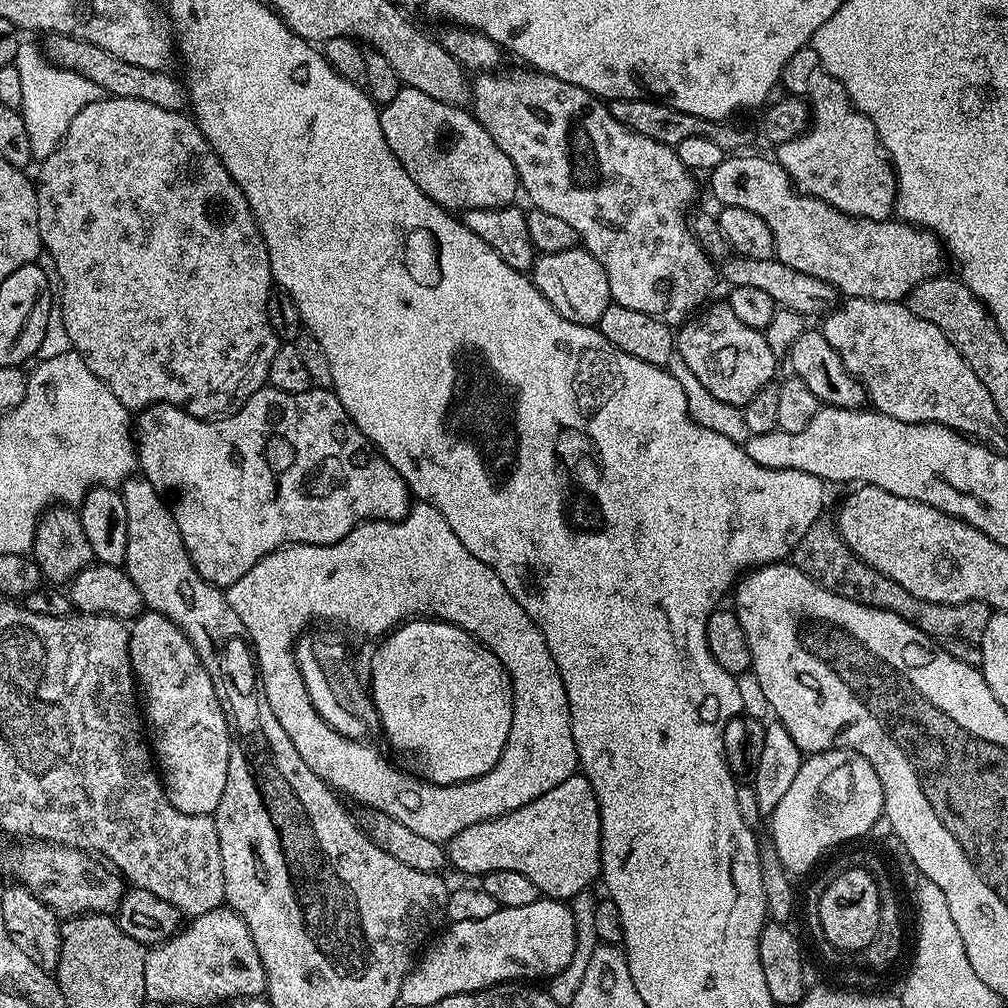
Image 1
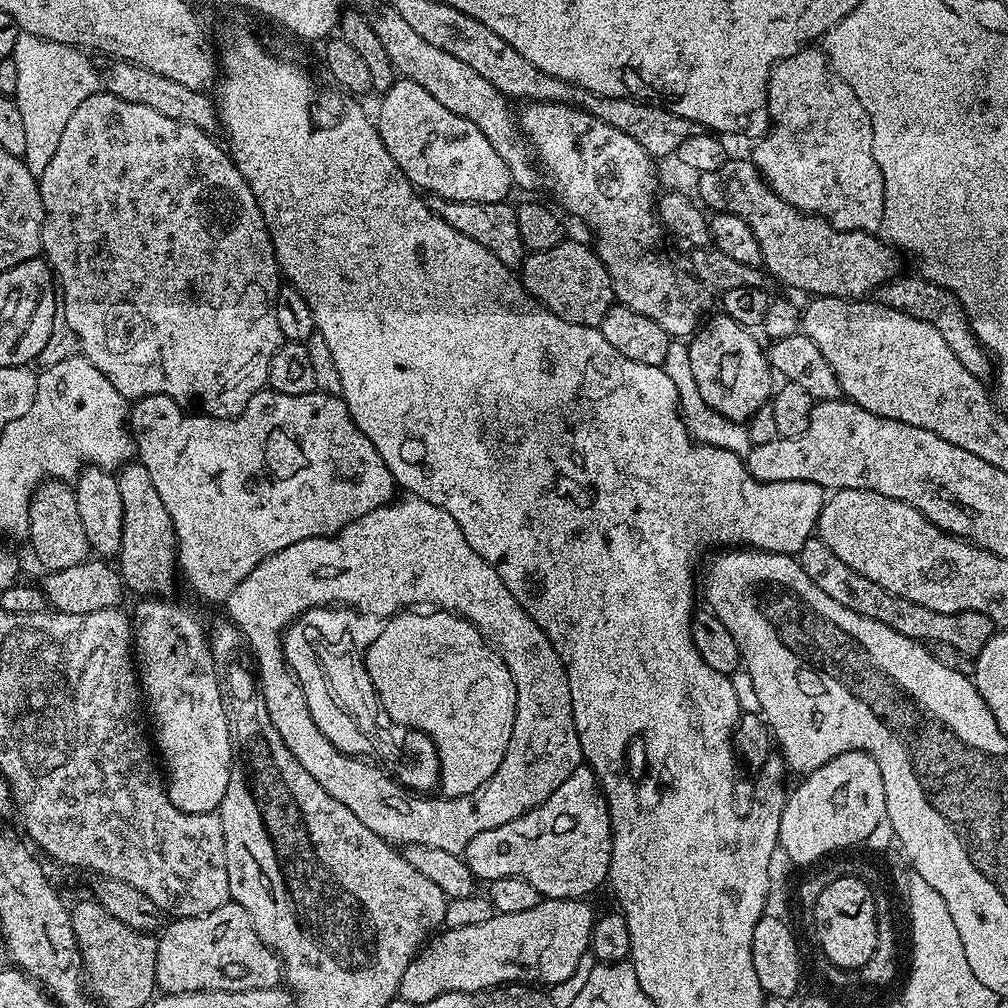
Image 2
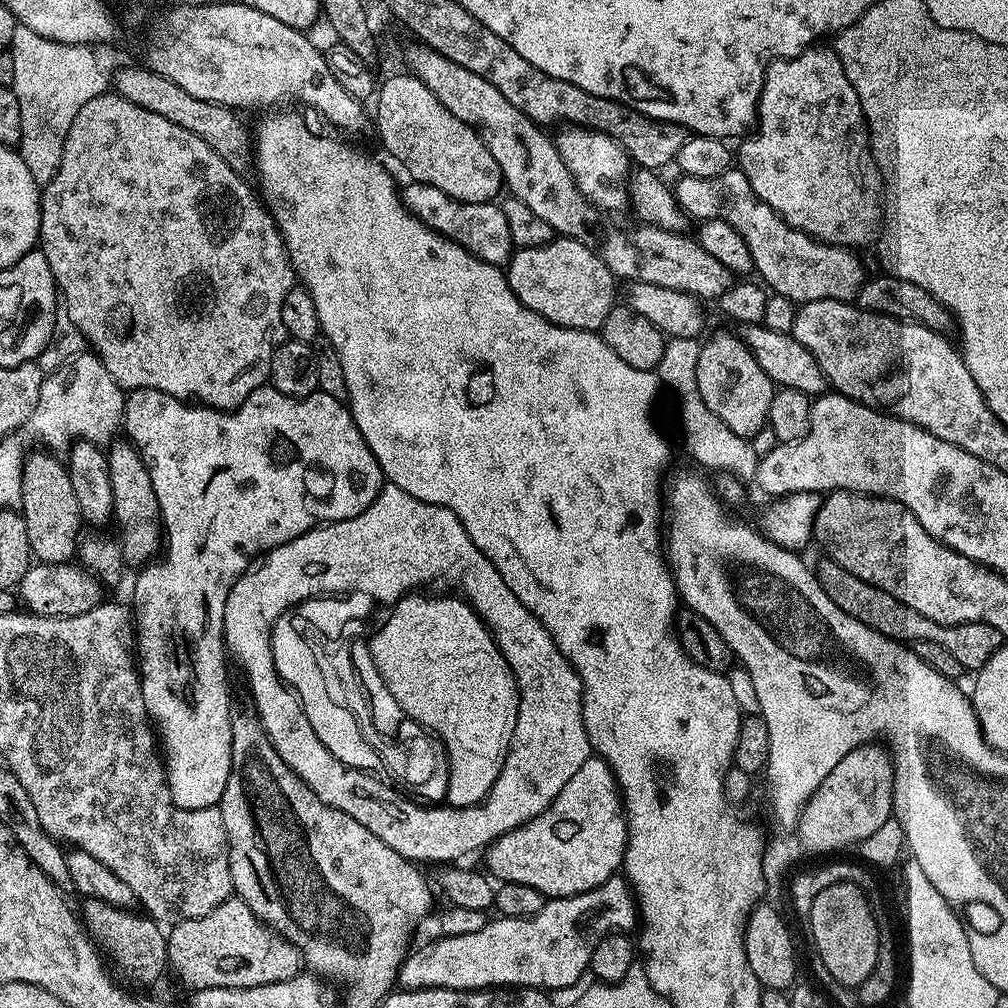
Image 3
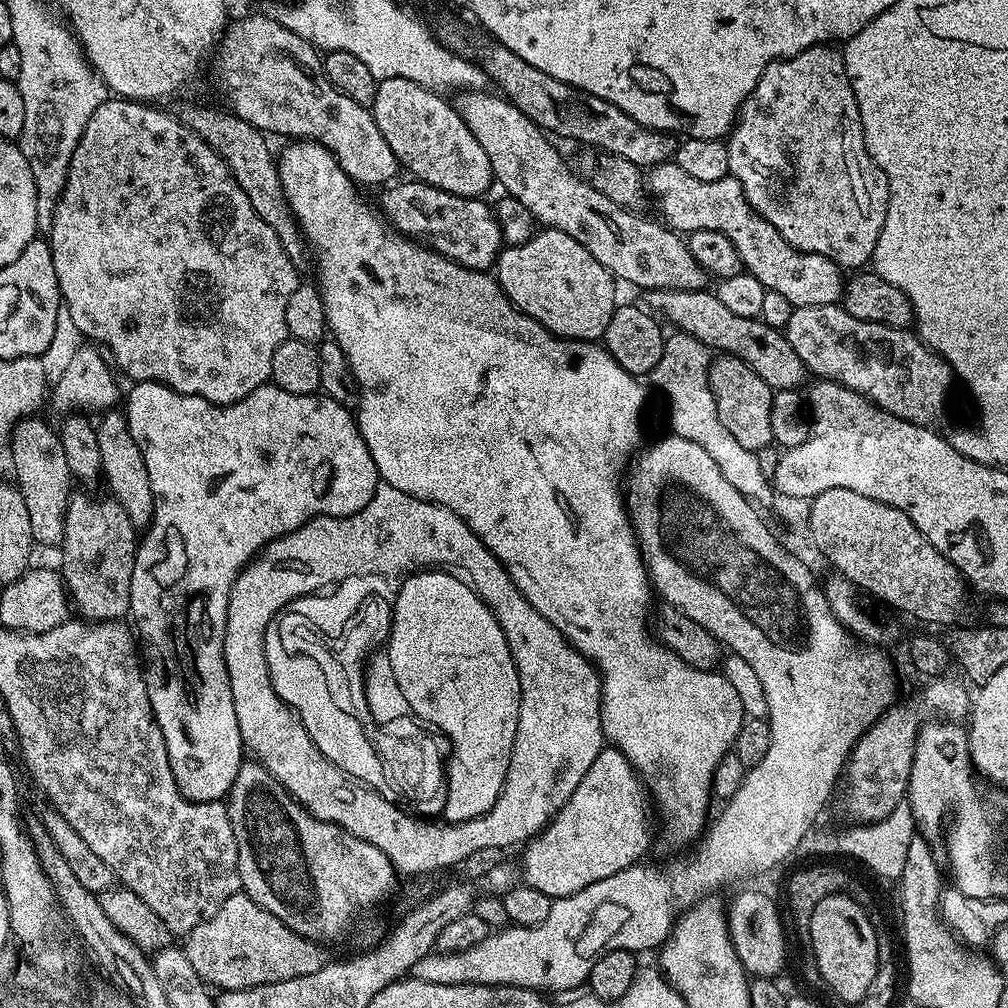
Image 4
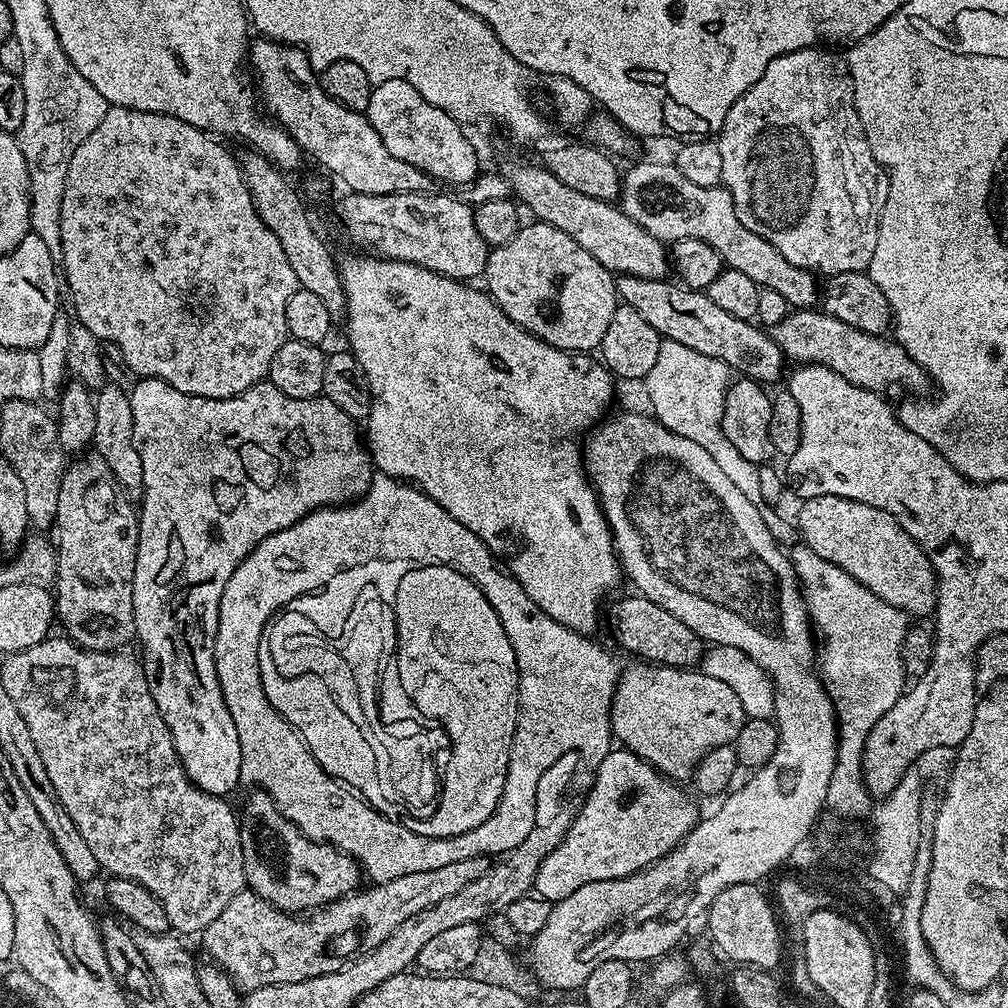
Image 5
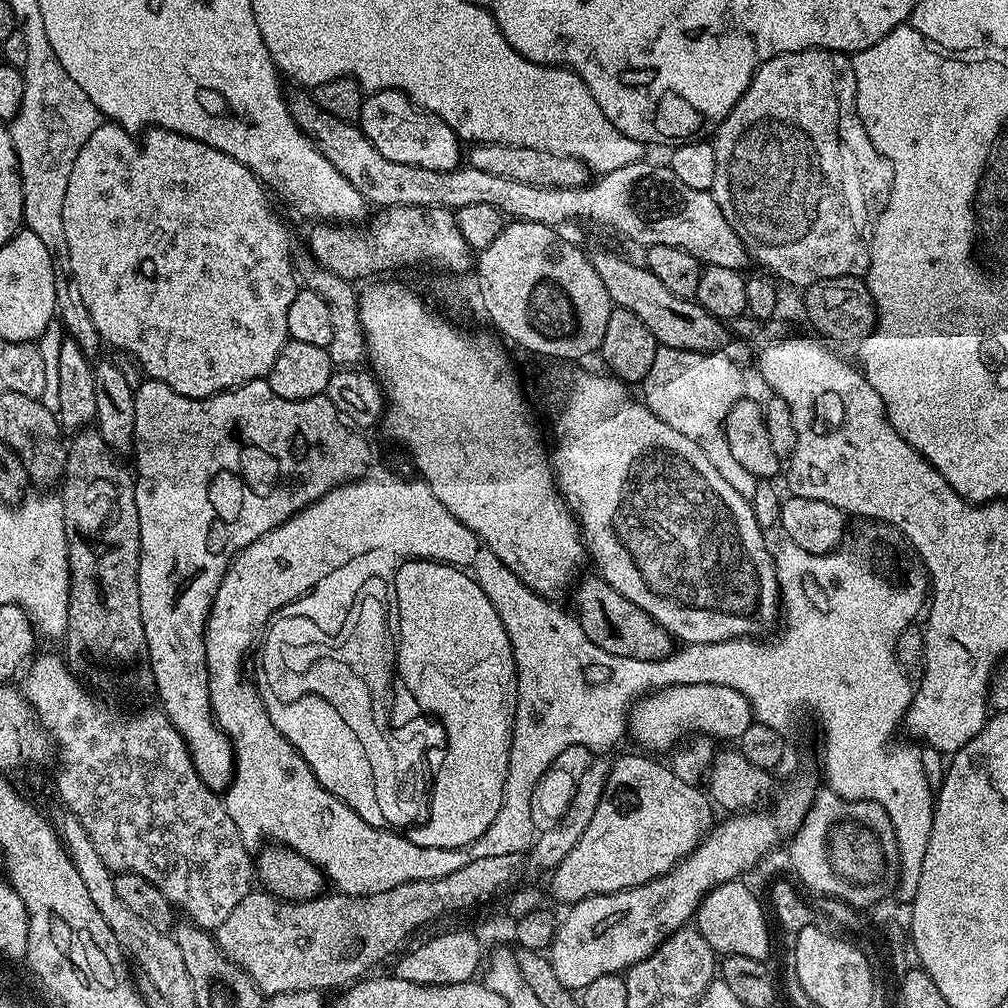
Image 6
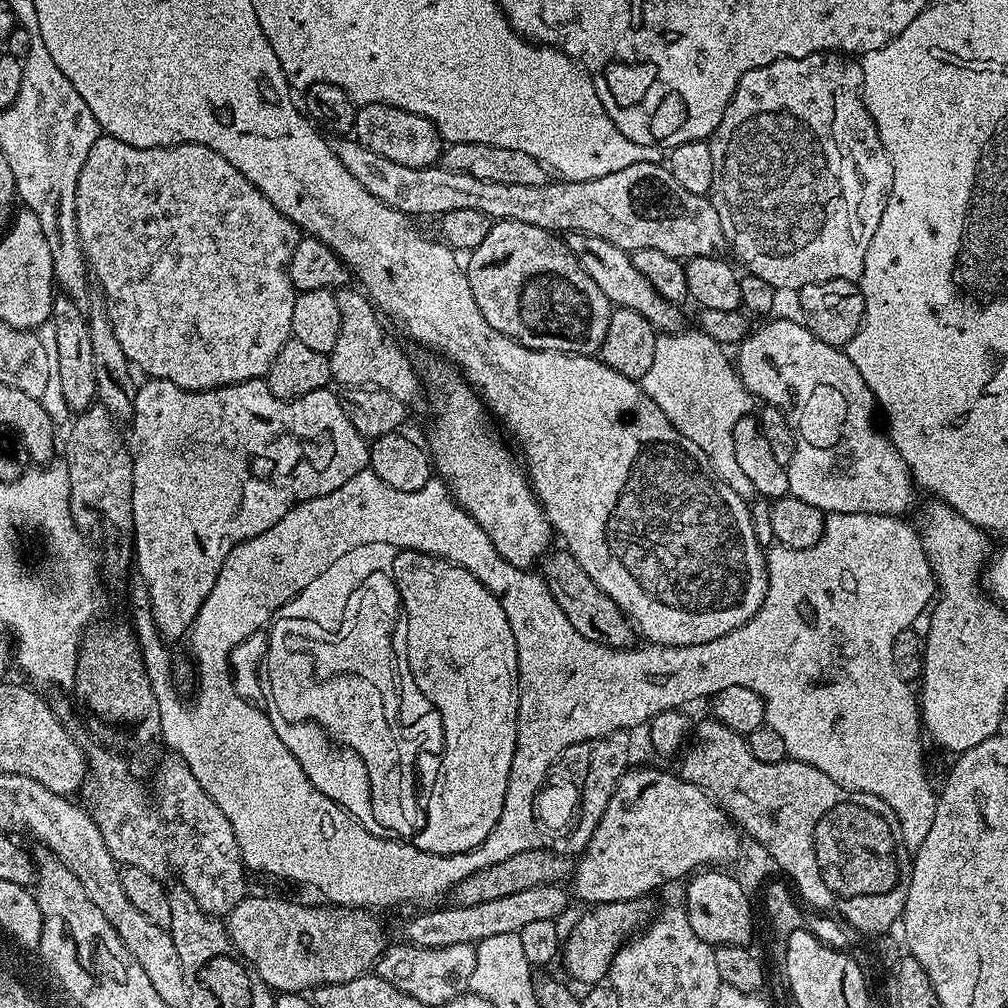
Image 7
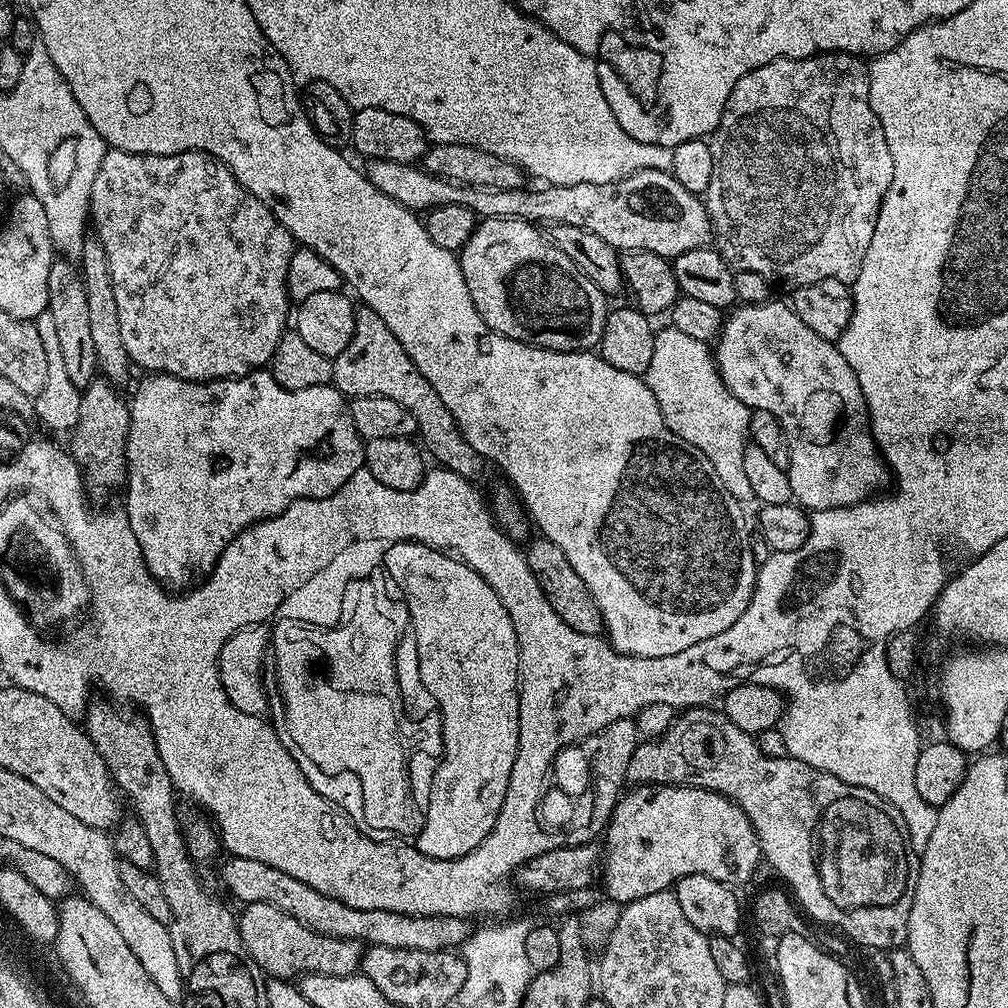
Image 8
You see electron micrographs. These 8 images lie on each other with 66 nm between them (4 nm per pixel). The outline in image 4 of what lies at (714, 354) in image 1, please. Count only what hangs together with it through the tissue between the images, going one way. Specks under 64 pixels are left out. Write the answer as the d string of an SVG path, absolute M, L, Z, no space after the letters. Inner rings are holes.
M717 355L711 361L708 370L710 390L714 394L714 402L718 406L718 418L722 418L722 426L730 430L730 435L746 450L759 453L773 443L770 430L770 406L773 389L750 370L744 361L733 356ZM717 359L717 360L716 360Z

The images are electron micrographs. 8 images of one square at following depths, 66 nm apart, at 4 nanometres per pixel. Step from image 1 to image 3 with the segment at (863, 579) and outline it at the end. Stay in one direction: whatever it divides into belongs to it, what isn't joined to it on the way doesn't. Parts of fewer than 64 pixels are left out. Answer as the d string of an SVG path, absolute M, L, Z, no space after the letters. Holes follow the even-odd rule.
M827 558L821 560L821 564L815 565L814 568L816 579L820 581L822 590L826 590L826 594L830 594L834 606L838 606L838 610L846 610L846 614L850 614L850 618L858 618L858 622L878 630L878 634L889 636L891 640L938 642L939 645L950 650L954 657L962 662L962 666L966 670L979 670L1005 643L1004 635L998 630L994 630L994 626L986 626L982 622L973 624L930 622L930 618L922 618L922 614L918 614L918 610L910 610L910 606L898 602L898 598L894 598L894 594L886 594L886 590L878 590L878 586L874 586L870 582L862 582L862 578L850 574L850 570L838 566L833 560Z

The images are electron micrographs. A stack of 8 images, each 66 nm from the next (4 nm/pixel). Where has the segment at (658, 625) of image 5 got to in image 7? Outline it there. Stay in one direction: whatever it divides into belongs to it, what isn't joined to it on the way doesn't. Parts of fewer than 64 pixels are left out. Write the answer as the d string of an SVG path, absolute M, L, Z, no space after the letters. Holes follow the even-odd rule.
M549 550L540 557L538 561L538 571L544 577L546 586L550 594L554 594L554 602L558 602L562 614L566 614L566 619L582 638L590 638L590 642L605 644L607 648L627 648L631 649L632 636L634 637L634 625L624 612L601 590L578 566L578 562L567 550Z

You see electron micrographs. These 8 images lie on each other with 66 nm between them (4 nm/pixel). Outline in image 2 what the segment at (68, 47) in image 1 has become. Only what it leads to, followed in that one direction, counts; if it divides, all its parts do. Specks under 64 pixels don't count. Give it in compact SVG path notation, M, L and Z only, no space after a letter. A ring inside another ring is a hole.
M112 60L102 68L102 88L103 91L114 94L126 102L138 102L138 106L150 106L150 110L158 110L158 114L174 118L174 122L186 122L209 134L217 131L216 106L213 97L207 91L190 90L190 86L182 86L182 82L173 82L163 74L154 74L154 70L146 70L125 60Z

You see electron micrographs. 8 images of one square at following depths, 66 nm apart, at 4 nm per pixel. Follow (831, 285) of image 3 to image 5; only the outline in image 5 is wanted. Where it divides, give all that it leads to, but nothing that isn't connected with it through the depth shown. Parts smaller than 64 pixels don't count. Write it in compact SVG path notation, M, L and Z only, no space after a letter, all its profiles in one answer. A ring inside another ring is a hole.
M668 162L668 164L636 164L629 172L623 173L618 204L631 220L636 222L638 226L642 226L642 230L654 234L654 238L665 242L682 238L698 238L702 242L714 246L714 250L718 250L718 254L723 258L727 267L742 270L742 274L746 274L746 278L750 278L761 288L778 290L778 294L782 294L782 298L786 298L786 302L793 309L808 310L815 305L812 304L815 300L817 303L817 277L805 268L799 268L794 266L792 262L786 262L786 258L782 258L782 254L778 254L778 250L766 237L754 234L754 230L746 230L746 226L742 226L742 222L738 222L734 202L723 186L707 188L706 186L698 186L695 182L689 182L687 178L682 178L682 174L672 162Z

